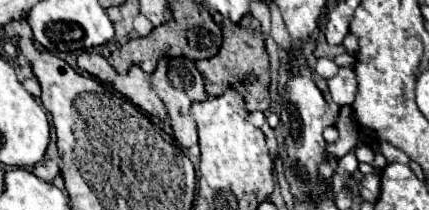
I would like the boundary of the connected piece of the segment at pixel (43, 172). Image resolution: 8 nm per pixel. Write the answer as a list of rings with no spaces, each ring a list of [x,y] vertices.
[[[47,160],[47,162],[39,162],[39,164],[33,168],[33,172],[35,172],[41,180],[53,182],[53,178],[59,174],[59,166],[57,166],[57,162]]]

